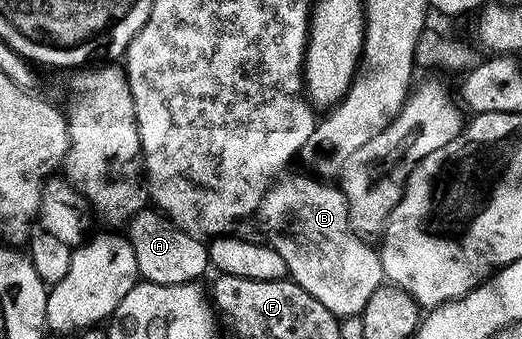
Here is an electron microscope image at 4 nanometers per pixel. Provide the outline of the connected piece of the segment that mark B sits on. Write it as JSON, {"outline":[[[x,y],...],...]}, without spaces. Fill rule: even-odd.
{"outline":[[[313,177],[278,180],[265,194],[265,221],[270,231],[277,233],[271,238],[271,244],[283,255],[285,272],[296,285],[315,295],[315,299],[339,319],[353,319],[361,314],[367,307],[367,299],[383,284],[381,254],[353,234],[349,226],[349,205],[333,186],[336,184]]]}

